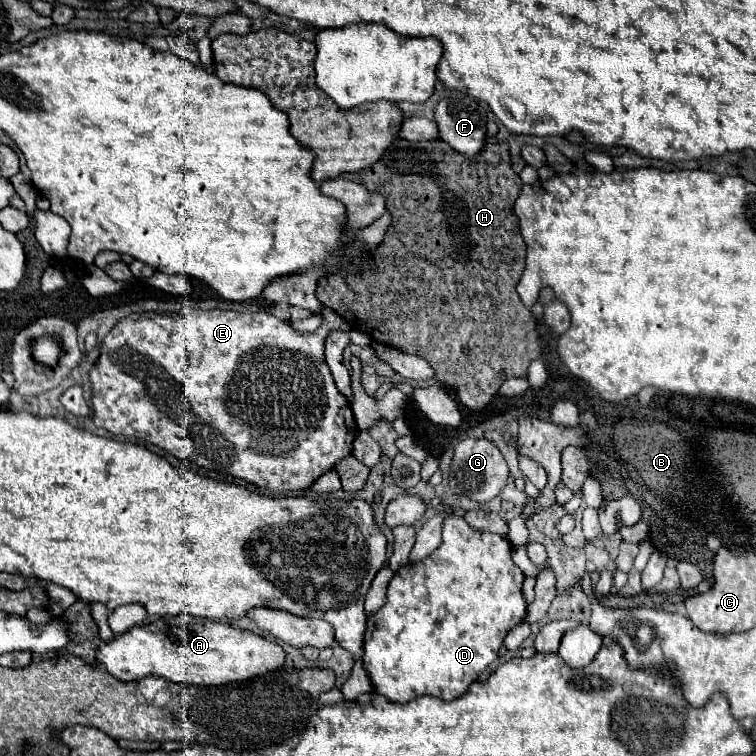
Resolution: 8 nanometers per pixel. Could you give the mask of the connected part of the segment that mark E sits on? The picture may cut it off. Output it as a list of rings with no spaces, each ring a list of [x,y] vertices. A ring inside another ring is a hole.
[[[183,309],[179,313],[135,313],[125,319],[121,319],[103,339],[101,343],[101,355],[97,363],[93,365],[89,377],[91,377],[91,389],[93,389],[93,421],[97,427],[107,429],[113,435],[123,435],[129,439],[139,439],[143,443],[153,443],[161,447],[167,453],[173,453],[177,459],[195,463],[197,467],[225,473],[237,479],[243,479],[259,489],[269,489],[271,493],[289,493],[289,491],[301,491],[309,487],[319,475],[331,471],[347,453],[353,451],[353,439],[359,433],[359,427],[355,423],[355,417],[347,405],[347,399],[337,391],[331,369],[325,361],[325,341],[333,329],[348,331],[347,323],[335,311],[323,313],[323,325],[315,333],[299,333],[293,329],[291,321],[281,321],[275,315],[269,315],[265,311],[259,313],[237,313],[237,311],[225,311],[225,309]]]

